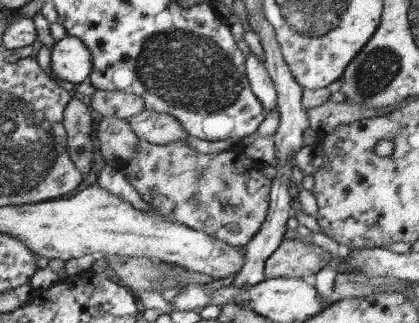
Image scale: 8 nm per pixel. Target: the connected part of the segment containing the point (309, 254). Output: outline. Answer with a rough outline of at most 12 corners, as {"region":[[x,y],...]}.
{"region":[[284,239],[265,260],[267,278],[308,278],[331,260],[324,247]]}

